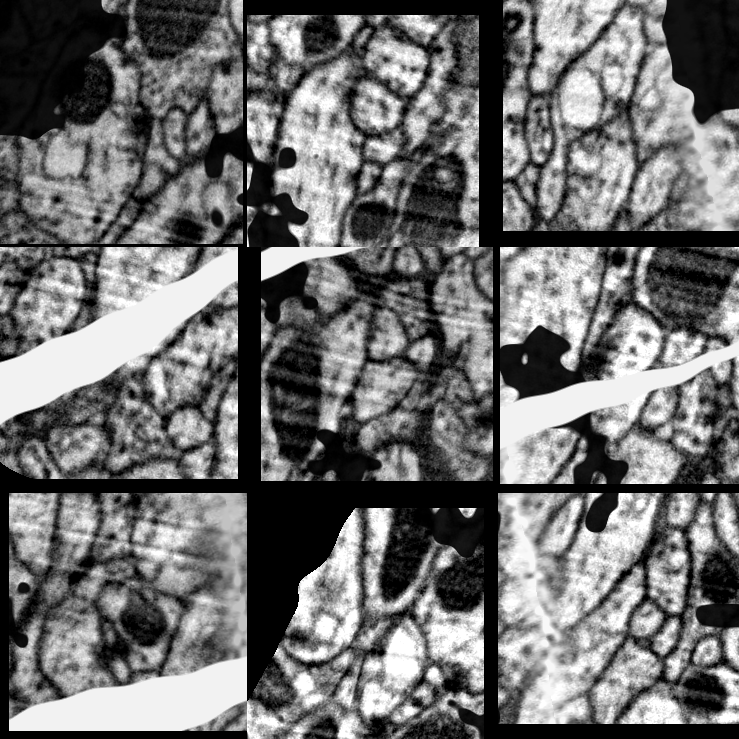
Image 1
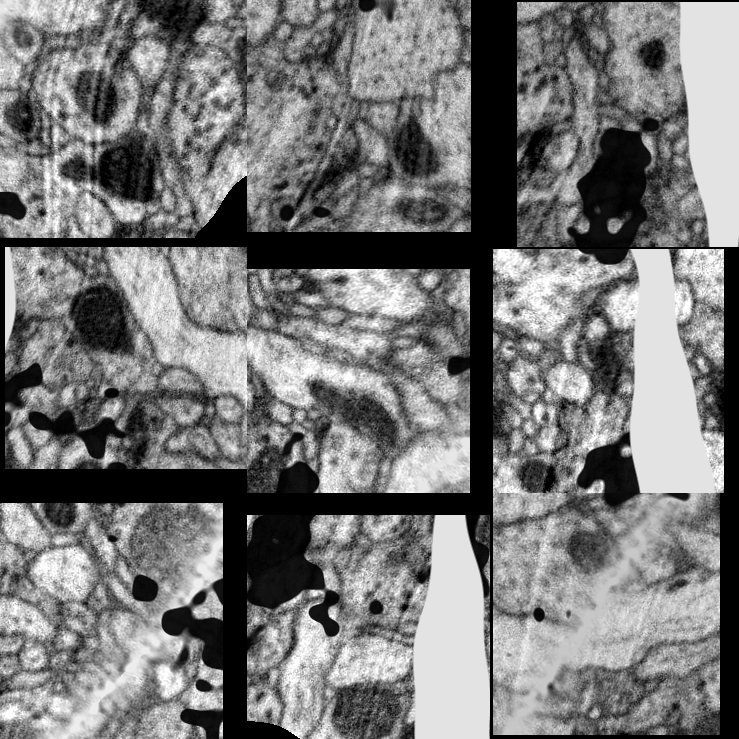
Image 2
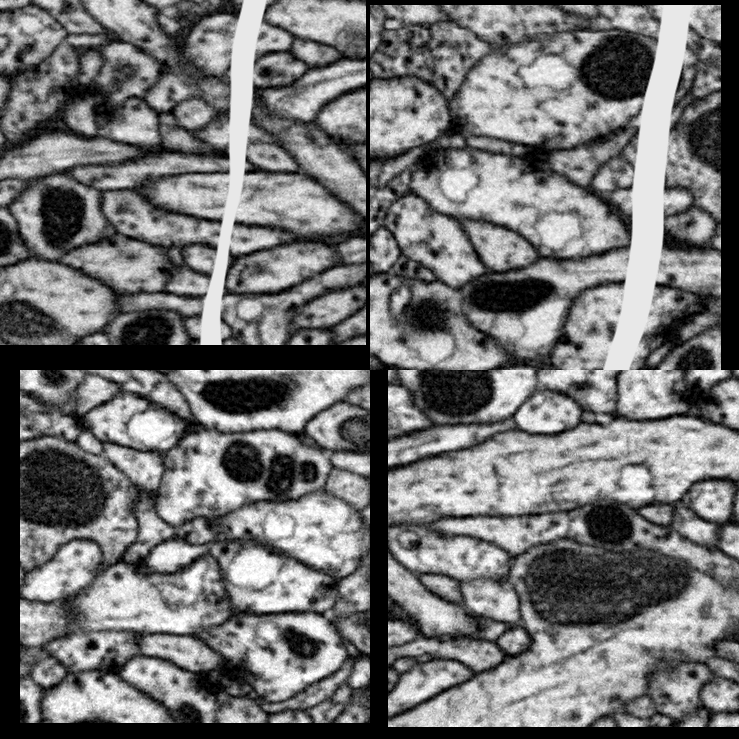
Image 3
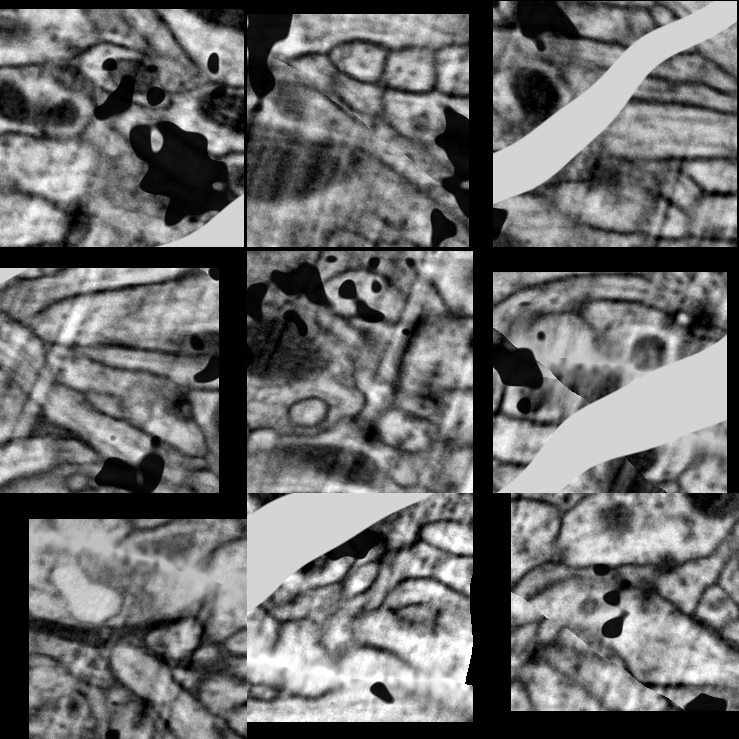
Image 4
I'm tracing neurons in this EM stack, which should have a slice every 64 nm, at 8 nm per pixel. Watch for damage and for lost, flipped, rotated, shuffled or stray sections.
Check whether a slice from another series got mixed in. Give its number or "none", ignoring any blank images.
2

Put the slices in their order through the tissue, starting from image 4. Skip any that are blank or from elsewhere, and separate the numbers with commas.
4, 3, 1

